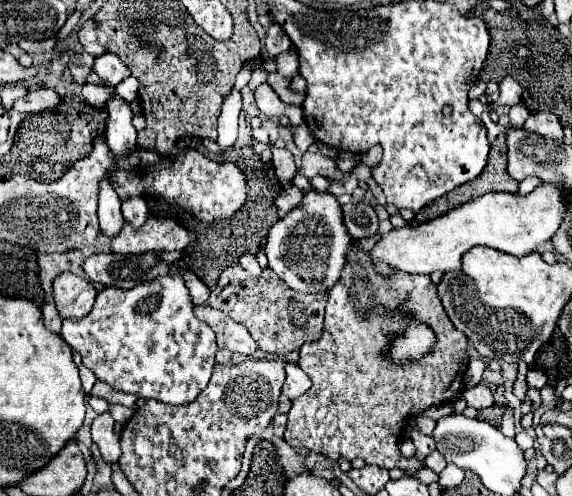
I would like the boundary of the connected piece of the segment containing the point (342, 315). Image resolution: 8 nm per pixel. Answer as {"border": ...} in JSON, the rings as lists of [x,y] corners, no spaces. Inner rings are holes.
{"border":[[[352,246],[340,280],[328,292],[324,332],[320,340],[316,340],[314,344],[304,344],[300,348],[298,364],[310,376],[312,386],[304,396],[292,400],[284,440],[294,448],[318,452],[330,458],[334,464],[340,456],[348,460],[362,458],[366,464],[376,464],[386,470],[400,468],[408,474],[416,474],[426,464],[416,456],[404,458],[400,454],[404,428],[410,418],[420,416],[426,408],[458,400],[460,392],[464,390],[468,360],[468,338],[464,332],[456,330],[446,316],[440,298],[436,296],[436,286],[430,282],[428,276],[396,274],[396,278],[380,278],[380,274],[372,270],[372,260],[368,258],[368,254],[356,252],[356,248]],[[388,312],[394,312],[394,318],[382,318]],[[402,318],[414,318],[418,322],[424,322],[436,334],[436,346],[420,360],[392,362],[386,356],[386,350],[390,346],[388,338],[396,336],[406,326],[402,324]]]}

